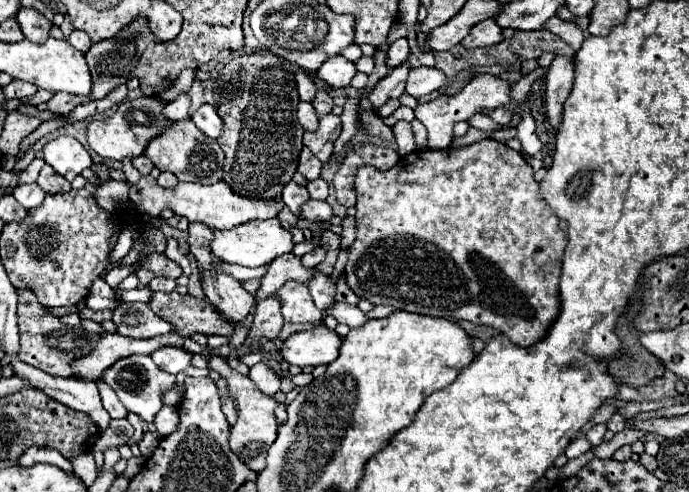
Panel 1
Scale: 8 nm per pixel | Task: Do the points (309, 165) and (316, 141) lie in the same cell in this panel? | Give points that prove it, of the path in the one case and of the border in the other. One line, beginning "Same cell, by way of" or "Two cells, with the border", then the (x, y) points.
Two cells, with the border (305, 146), (308, 149), (310, 149), (310, 151), (316, 157), (318, 157), (318, 159), (323, 164)

